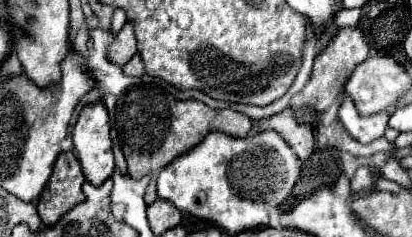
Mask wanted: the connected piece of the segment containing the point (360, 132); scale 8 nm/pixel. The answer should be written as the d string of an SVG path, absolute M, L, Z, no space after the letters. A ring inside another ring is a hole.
M344 95L340 109L338 109L338 119L344 125L344 129L360 143L372 143L374 139L384 135L384 129L388 127L388 113L380 111L376 115L360 115L354 101Z

